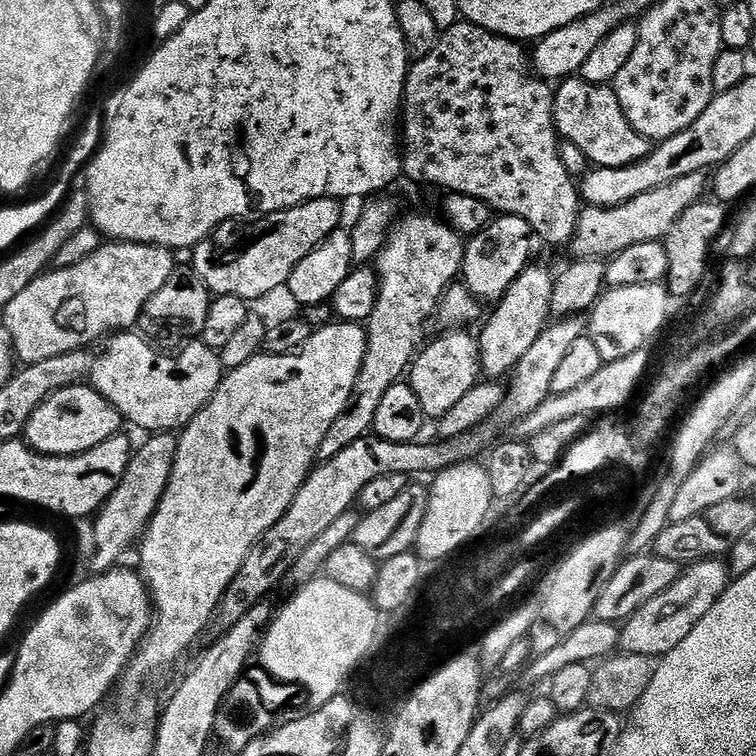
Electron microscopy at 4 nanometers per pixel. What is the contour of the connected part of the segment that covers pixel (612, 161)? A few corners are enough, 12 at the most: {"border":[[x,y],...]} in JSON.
{"border":[[564,78],[556,131],[585,161],[624,167],[649,141],[630,126],[615,87]]}

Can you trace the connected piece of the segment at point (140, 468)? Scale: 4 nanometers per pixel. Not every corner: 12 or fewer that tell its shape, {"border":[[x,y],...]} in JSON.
{"border":[[177,439],[131,449],[123,476],[78,536],[91,573],[143,535]]}

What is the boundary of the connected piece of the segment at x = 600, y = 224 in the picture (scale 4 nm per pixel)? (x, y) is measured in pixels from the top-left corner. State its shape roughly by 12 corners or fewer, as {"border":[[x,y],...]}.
{"border":[[692,188],[585,207],[574,244],[584,254],[659,237],[697,202]]}

